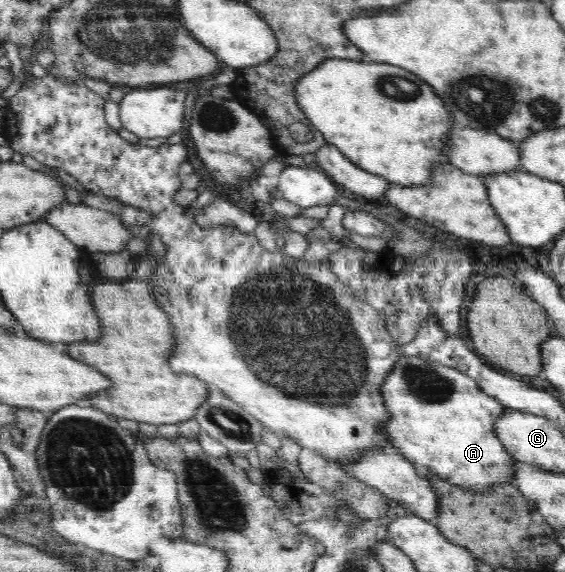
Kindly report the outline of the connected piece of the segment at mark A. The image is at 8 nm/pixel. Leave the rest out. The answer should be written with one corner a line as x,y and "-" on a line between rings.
402,355
380,392
392,414
386,423
391,450
414,464
426,465
439,479
466,490
482,492
498,483
513,484
516,460
494,431
496,421
508,408
486,395
476,380
453,367

